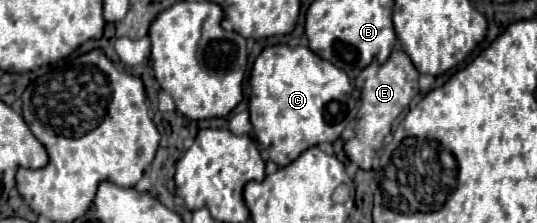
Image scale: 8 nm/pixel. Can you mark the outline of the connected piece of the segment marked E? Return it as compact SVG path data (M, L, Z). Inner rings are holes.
M399 47L391 53L391 57L383 65L371 63L357 75L355 85L361 91L361 107L355 123L355 137L345 143L345 153L361 169L371 169L373 157L383 145L383 137L391 131L393 121L415 97L415 79L419 79L419 71L415 71L415 65L407 57L407 53L401 51Z

